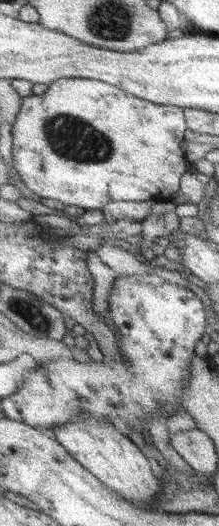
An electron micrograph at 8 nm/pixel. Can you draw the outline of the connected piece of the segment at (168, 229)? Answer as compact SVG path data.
M170 212L165 216L162 216L162 214L160 216L156 214L148 216L144 220L141 257L146 261L152 261L154 258L157 258L157 254L153 250L155 242L159 238L166 242L168 237L173 235L174 232L178 232L178 230L181 230L181 217L175 212Z

